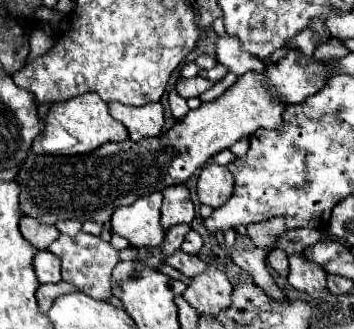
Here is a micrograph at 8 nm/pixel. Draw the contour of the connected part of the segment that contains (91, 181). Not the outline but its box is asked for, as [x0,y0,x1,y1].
[16,48,338,224]

